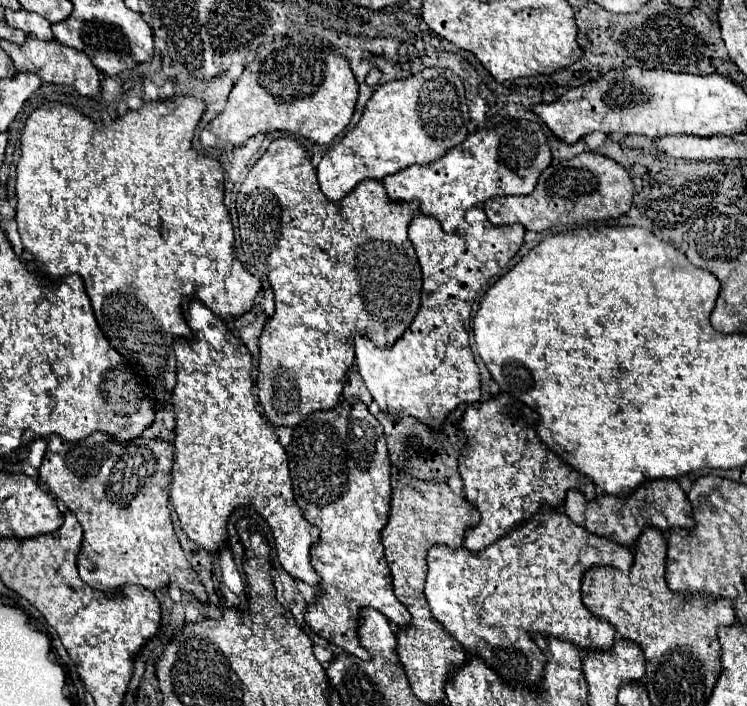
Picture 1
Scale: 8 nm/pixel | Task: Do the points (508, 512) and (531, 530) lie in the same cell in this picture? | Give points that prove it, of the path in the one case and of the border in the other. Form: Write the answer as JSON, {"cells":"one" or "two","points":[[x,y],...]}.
{"cells":"two","points":[[498,539],[508,534],[511,528],[514,528],[517,524],[530,520],[531,516],[534,516],[540,507],[546,507]]}

